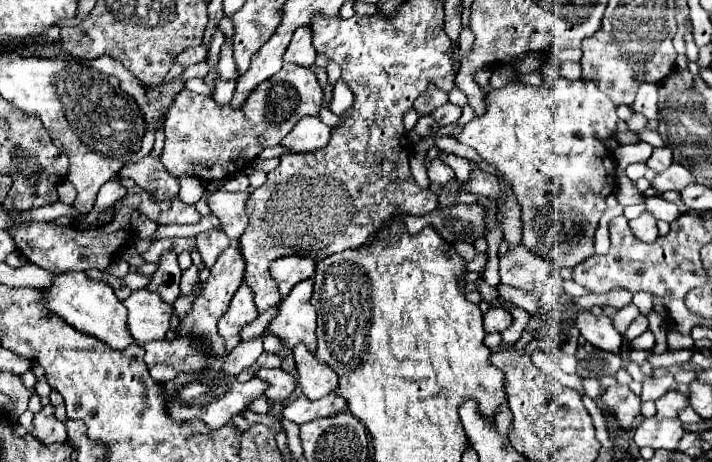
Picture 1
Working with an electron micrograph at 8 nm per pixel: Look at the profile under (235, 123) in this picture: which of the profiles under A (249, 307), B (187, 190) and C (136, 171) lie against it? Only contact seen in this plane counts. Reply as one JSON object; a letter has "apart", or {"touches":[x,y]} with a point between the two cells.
{"A":"apart","B":{"touches":[194,176]},"C":{"touches":[166,169]}}

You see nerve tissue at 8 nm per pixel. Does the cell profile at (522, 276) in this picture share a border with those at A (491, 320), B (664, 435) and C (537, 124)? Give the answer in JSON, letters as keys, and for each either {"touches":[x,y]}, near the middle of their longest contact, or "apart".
{"A":"apart","B":"apart","C":{"touches":[538,255]}}

